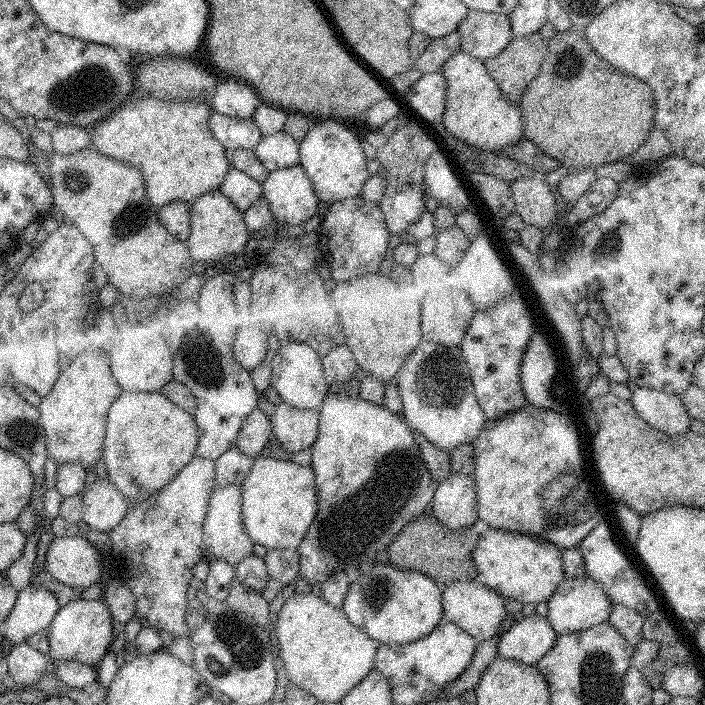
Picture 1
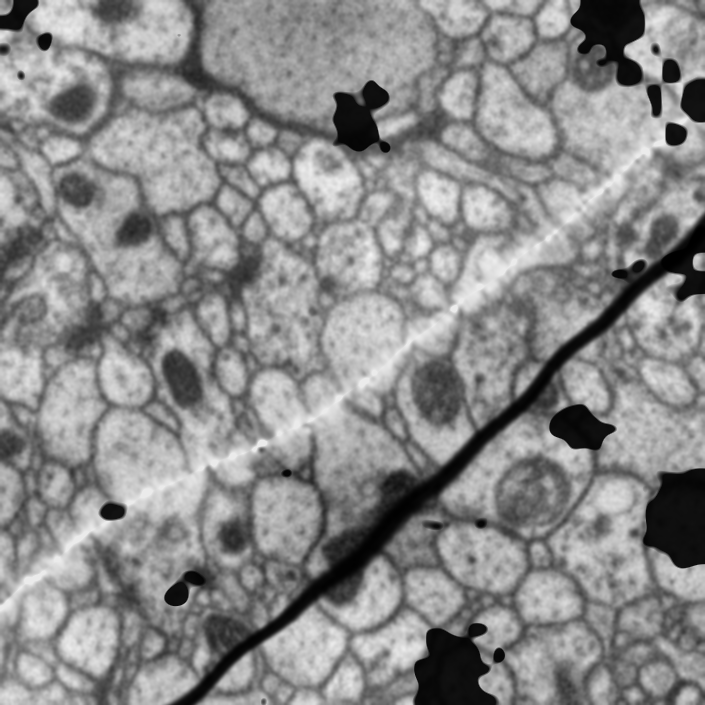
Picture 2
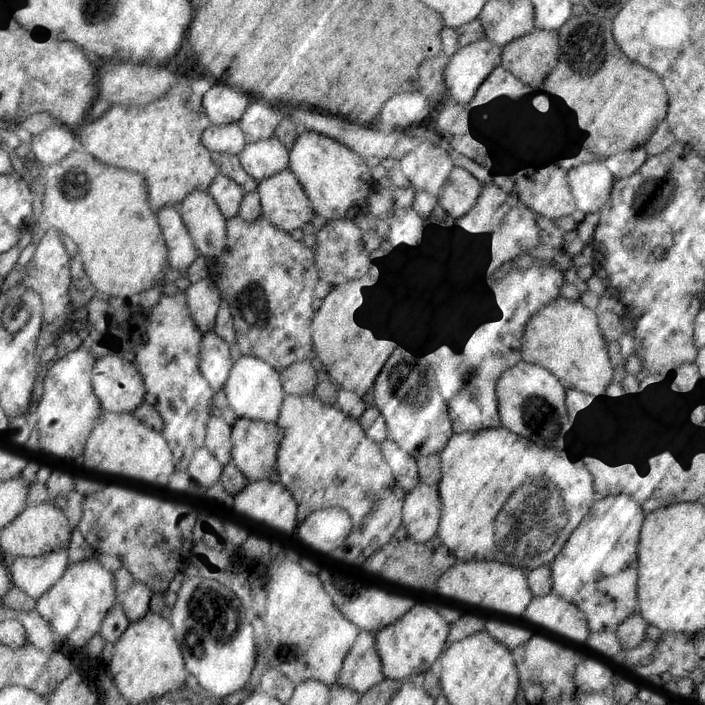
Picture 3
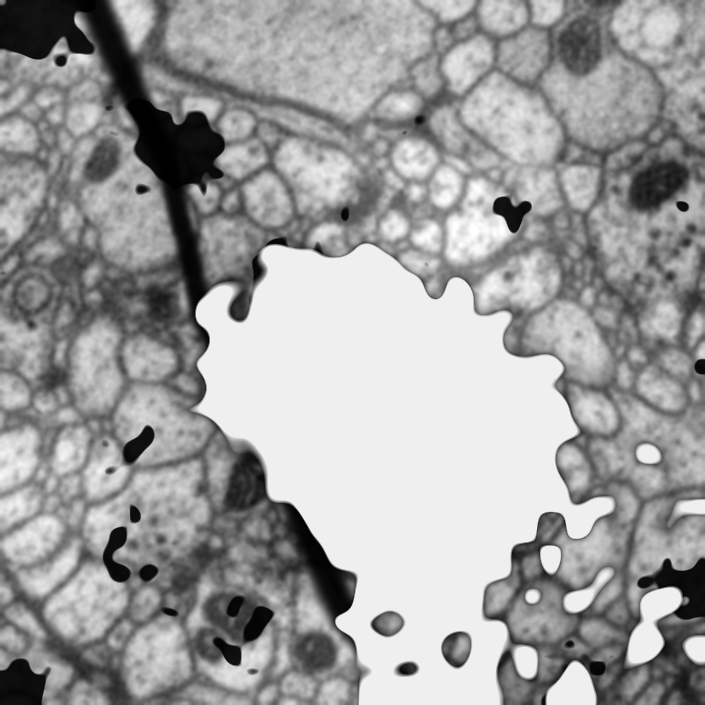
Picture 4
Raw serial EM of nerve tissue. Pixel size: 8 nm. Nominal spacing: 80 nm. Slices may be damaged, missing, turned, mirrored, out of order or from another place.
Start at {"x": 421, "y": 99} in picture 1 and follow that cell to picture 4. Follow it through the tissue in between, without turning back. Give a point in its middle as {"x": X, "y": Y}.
{"x": 469, "y": 59}

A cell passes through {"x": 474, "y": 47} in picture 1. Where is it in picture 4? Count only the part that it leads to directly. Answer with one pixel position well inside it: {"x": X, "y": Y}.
{"x": 501, "y": 15}

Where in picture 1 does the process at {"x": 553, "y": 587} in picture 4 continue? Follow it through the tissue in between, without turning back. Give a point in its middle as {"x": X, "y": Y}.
{"x": 578, "y": 604}

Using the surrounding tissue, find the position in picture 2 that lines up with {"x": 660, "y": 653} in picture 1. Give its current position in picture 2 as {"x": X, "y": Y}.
{"x": 633, "y": 652}

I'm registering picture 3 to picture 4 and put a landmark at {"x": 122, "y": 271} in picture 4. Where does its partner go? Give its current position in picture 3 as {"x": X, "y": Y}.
{"x": 101, "y": 289}

